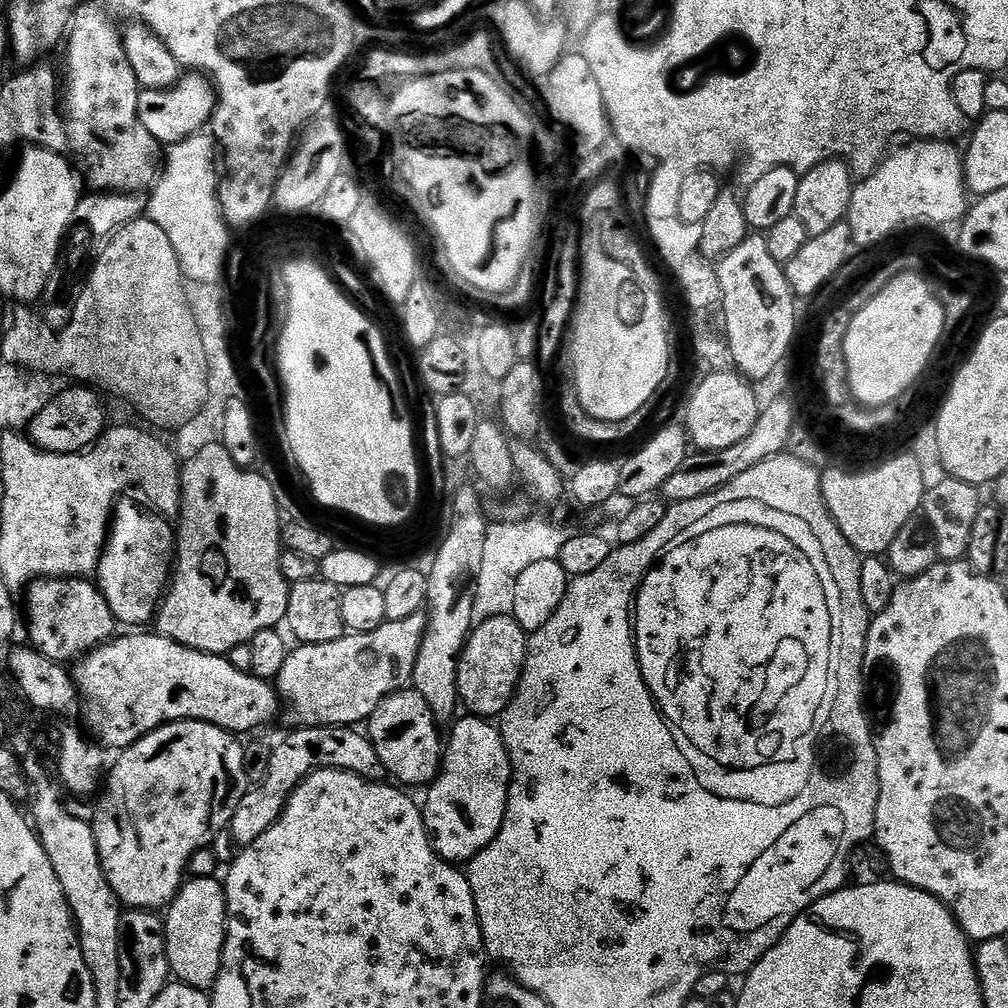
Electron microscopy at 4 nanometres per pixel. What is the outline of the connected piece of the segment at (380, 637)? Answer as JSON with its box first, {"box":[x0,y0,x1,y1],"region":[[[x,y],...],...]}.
{"box":[274,612,428,728],"region":[[[419,612],[410,618],[402,618],[402,622],[387,621],[382,626],[378,626],[378,630],[346,634],[338,638],[338,642],[302,644],[293,647],[286,658],[286,666],[282,666],[279,676],[274,681],[274,687],[283,707],[292,715],[293,725],[305,728],[343,728],[363,725],[378,706],[378,702],[411,685],[414,662],[418,658],[418,650],[422,646],[426,629],[428,629],[428,617],[424,612]]]}

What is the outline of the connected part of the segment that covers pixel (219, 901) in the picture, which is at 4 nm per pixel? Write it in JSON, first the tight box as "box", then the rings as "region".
{"box":[164,876,228,989],"region":[[[211,876],[189,879],[166,909],[164,941],[168,947],[171,975],[179,983],[189,984],[192,988],[211,989],[220,973],[224,932],[227,929],[228,911],[223,883]]]}

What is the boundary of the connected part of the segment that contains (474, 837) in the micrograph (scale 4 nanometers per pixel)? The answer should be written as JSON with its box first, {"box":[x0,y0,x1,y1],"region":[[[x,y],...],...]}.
{"box":[422,714,512,862],"region":[[[464,714],[464,717],[458,720],[451,725],[452,733],[449,736],[447,733],[439,773],[427,789],[428,801],[423,801],[422,804],[424,825],[428,827],[432,846],[443,860],[449,862],[473,860],[496,837],[504,821],[508,788],[512,785],[512,763],[499,727],[483,716]]]}

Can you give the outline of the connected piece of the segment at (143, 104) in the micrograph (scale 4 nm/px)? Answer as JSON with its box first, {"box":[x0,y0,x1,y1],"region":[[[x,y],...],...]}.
{"box":[135,74,216,146],"region":[[[184,74],[172,88],[141,91],[135,119],[161,146],[177,144],[188,136],[203,133],[209,127],[216,111],[216,89],[209,77],[203,74]]]}

